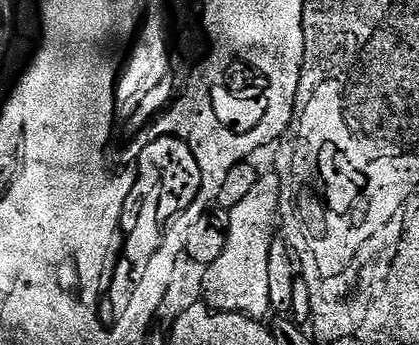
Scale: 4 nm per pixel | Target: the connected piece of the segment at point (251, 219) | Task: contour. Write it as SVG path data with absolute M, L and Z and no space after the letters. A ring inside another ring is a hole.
M276 172L260 174L255 186L243 197L239 205L235 205L228 212L229 232L227 245L223 245L223 253L213 263L205 268L204 277L204 302L214 311L226 311L236 315L245 315L249 319L264 320L265 314L270 314L271 285L267 282L267 269L273 241L279 231L279 216L281 214L281 182Z

